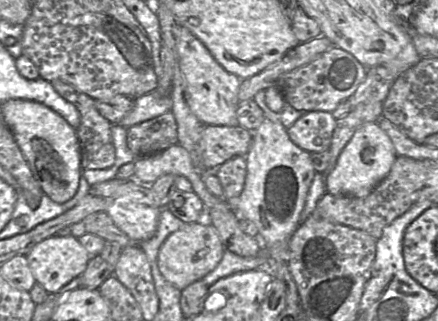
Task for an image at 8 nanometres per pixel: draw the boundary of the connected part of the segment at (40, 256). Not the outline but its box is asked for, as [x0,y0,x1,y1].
[26,234,90,294]

